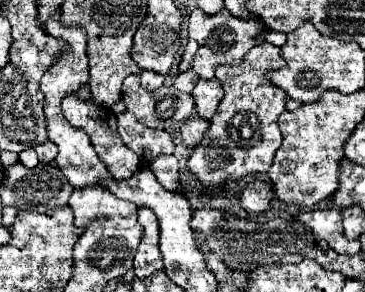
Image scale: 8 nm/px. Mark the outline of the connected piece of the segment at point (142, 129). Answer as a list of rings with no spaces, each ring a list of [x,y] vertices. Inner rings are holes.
[[[128,111],[118,115],[118,133],[124,145],[128,145],[140,157],[142,167],[148,167],[158,155],[172,155],[176,149],[168,131],[150,129]]]

